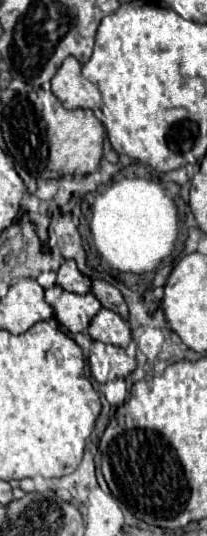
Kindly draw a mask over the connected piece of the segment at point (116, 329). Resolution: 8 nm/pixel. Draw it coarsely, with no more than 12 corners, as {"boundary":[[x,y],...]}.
{"boundary":[[103,308],[89,324],[93,340],[127,348],[129,324]]}

